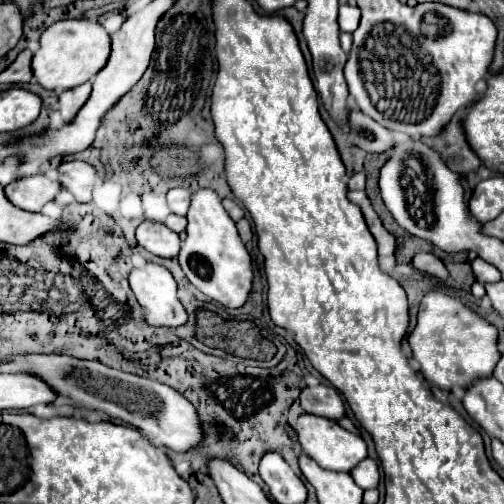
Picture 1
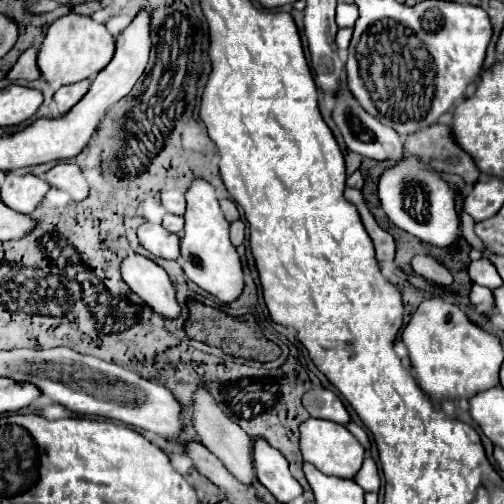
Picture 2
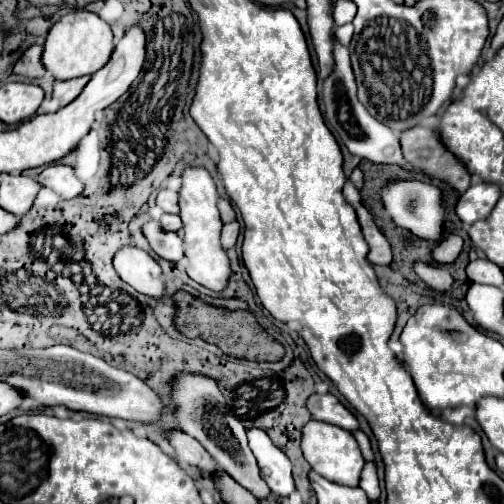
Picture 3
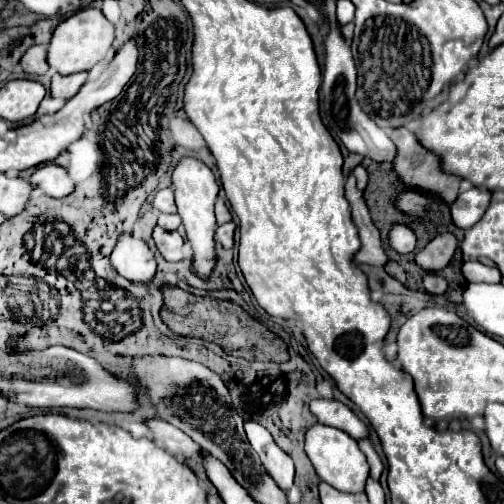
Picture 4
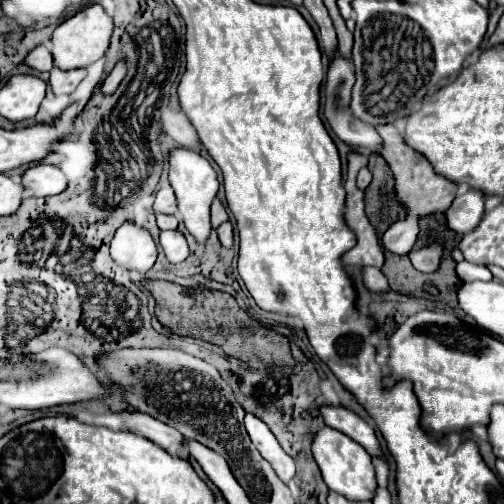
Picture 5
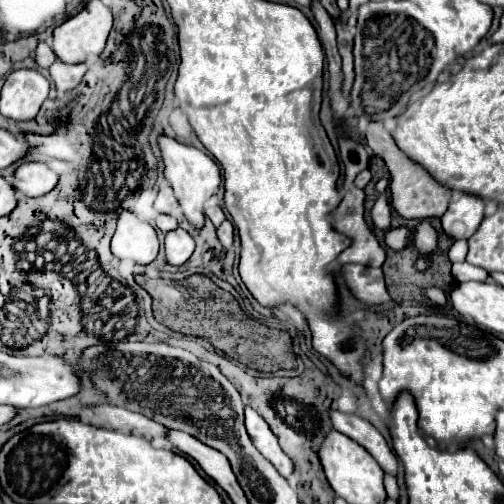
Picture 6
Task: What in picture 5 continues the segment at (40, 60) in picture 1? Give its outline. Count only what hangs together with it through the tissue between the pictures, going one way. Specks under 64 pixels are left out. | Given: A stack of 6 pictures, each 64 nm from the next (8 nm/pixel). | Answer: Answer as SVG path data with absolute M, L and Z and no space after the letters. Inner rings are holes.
M92 4L84 10L80 10L76 16L72 16L70 20L62 22L52 36L52 56L54 56L54 64L62 70L70 70L70 68L82 68L88 66L96 60L100 60L110 44L110 36L112 36L112 18L106 14L106 10L100 4Z

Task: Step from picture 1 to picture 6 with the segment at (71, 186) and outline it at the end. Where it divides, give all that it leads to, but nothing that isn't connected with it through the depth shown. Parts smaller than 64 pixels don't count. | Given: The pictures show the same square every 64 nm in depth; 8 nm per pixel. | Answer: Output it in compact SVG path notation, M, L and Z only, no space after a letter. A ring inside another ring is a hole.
M22 162L14 172L14 188L18 196L42 196L58 182L58 174L40 162Z

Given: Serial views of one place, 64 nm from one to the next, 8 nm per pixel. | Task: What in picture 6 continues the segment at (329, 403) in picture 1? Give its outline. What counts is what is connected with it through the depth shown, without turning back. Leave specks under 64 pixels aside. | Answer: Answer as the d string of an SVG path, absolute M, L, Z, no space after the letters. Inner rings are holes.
M330 412L330 414L332 414L334 428L338 432L346 434L354 442L358 442L362 448L366 448L370 452L370 456L382 466L382 470L386 474L390 474L390 476L398 474L396 454L388 446L388 442L384 440L384 436L370 422L366 422L366 420L358 418L358 416L342 414L342 412Z

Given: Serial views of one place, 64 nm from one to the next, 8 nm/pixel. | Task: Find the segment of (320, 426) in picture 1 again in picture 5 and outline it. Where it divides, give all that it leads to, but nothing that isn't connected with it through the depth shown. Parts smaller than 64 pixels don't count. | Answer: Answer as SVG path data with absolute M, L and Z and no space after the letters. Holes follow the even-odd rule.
M326 426L314 436L312 454L320 466L324 482L328 484L332 492L342 494L348 500L368 500L370 502L374 498L378 484L376 484L376 470L374 470L372 456L352 438Z

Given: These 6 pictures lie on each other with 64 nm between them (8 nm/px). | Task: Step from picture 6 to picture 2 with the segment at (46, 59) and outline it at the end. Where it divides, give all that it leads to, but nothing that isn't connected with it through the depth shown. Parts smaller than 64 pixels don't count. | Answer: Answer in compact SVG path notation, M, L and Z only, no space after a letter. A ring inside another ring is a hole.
M28 48L26 52L22 52L18 62L8 72L8 80L18 80L18 78L38 80L40 70L38 70L38 64L36 64L36 56L38 56L38 48Z

